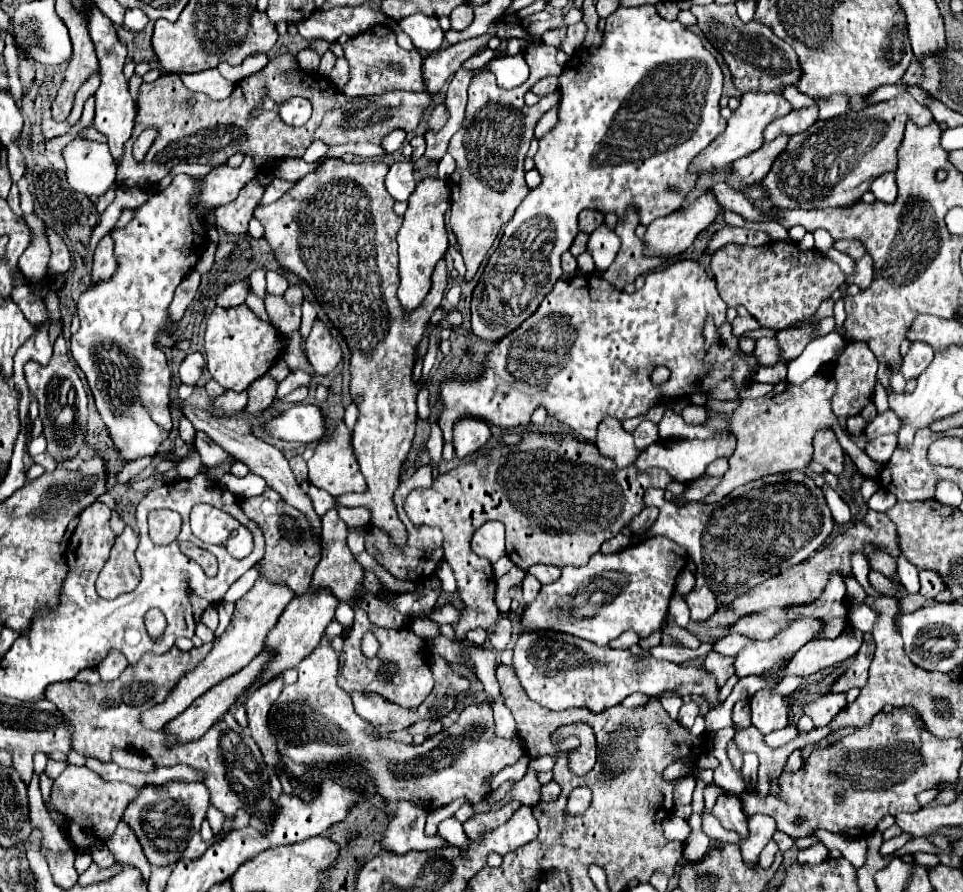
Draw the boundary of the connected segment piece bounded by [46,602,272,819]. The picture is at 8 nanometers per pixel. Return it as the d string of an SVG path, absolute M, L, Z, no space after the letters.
M222 602L217 605L219 625L214 631L214 641L203 644L200 649L180 651L172 649L166 655L146 655L138 661L138 665L126 667L126 671L110 683L96 683L96 685L84 685L78 681L64 681L58 685L50 685L46 689L46 699L52 701L74 725L74 739L72 747L88 757L98 757L100 761L110 761L112 747L126 747L136 749L144 755L150 755L156 765L160 767L172 767L172 765L188 765L204 775L202 783L210 791L210 801L228 817L232 819L236 815L236 809L246 809L248 813L270 813L272 811L272 799L268 795L270 785L270 767L264 763L264 757L252 739L252 735L238 725L232 713L224 713L198 741L182 745L180 741L174 741L168 745L166 731L150 731L142 725L142 713L144 709L150 709L164 701L164 697L170 695L174 689L174 683L178 683L194 665L198 665L210 652L220 635L226 631L229 625L235 604Z

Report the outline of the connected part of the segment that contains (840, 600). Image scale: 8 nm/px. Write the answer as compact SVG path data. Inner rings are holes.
M832 575L820 599L796 609L796 617L808 617L808 615L826 621L826 629L824 633L820 633L820 637L834 639L848 627L848 619L846 619L848 599L846 599L846 587L842 577Z

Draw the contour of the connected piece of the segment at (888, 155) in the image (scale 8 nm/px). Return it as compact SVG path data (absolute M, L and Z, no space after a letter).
M910 93L898 95L866 107L864 111L844 113L828 121L816 121L810 129L790 137L788 147L774 161L770 173L762 181L770 191L766 203L756 201L758 209L826 209L848 207L862 197L872 181L888 171L898 169L898 145L906 133L906 121L928 125L934 121L928 107L920 105Z

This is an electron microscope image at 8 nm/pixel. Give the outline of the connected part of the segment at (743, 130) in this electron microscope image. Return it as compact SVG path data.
M754 91L744 93L742 95L742 101L740 101L740 107L728 119L726 131L714 143L710 143L710 147L700 157L696 157L694 169L696 171L702 171L702 173L706 173L706 171L720 171L722 167L730 165L732 161L754 153L764 143L762 141L762 133L764 133L766 125L770 125L770 121L774 121L778 117L784 117L790 111L792 111L792 105L784 99L784 95L776 95L776 93L754 93Z

